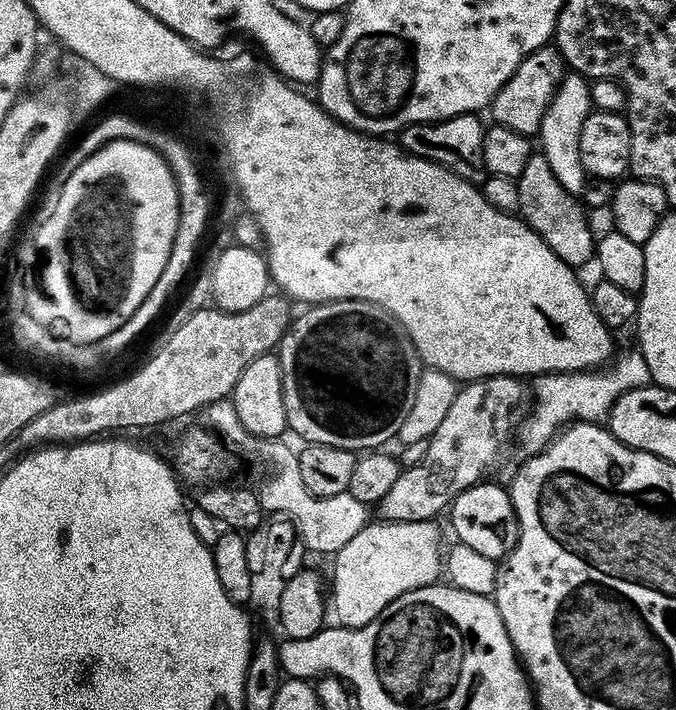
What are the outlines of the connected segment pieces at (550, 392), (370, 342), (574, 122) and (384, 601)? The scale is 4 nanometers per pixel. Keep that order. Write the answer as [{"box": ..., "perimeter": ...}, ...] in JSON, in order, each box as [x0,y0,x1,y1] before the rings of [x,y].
[{"box":[518,350,652,453],"perimeter":[[[639,350],[624,352],[619,356],[620,353],[603,370],[547,372],[545,376],[535,377],[530,388],[534,397],[532,410],[518,429],[518,441],[526,453],[542,451],[557,432],[573,422],[607,421],[609,410],[622,394],[652,383],[650,366],[646,366],[646,358],[642,358]]]},{"box":[278,300,422,454],"perimeter":[[[325,300],[322,304],[309,307],[308,312],[298,315],[288,325],[286,333],[281,337],[278,345],[278,355],[282,366],[282,394],[286,402],[286,418],[288,428],[296,431],[301,436],[301,441],[309,444],[325,444],[335,448],[345,448],[357,454],[365,450],[376,450],[388,439],[396,438],[402,427],[402,422],[406,419],[406,414],[413,405],[414,394],[418,387],[419,376],[422,371],[422,361],[416,348],[412,345],[412,339],[404,332],[399,320],[395,320],[385,308],[380,308],[377,304],[371,304],[365,300]]]},{"box":[538,74,593,194],"perimeter":[[[579,74],[565,75],[542,118],[542,126],[538,133],[539,155],[544,156],[546,162],[550,162],[554,178],[558,178],[564,189],[573,194],[583,193],[584,190],[586,173],[582,166],[582,153],[578,141],[582,138],[582,126],[591,111],[593,111],[592,89],[589,81]]]},{"box":[330,520,440,628],"perimeter":[[[430,520],[422,522],[369,522],[335,553],[336,565],[332,568],[330,580],[330,608],[336,611],[337,625],[346,628],[361,628],[369,624],[374,617],[382,614],[392,600],[397,600],[415,588],[437,583],[440,572],[440,532]]]}]

